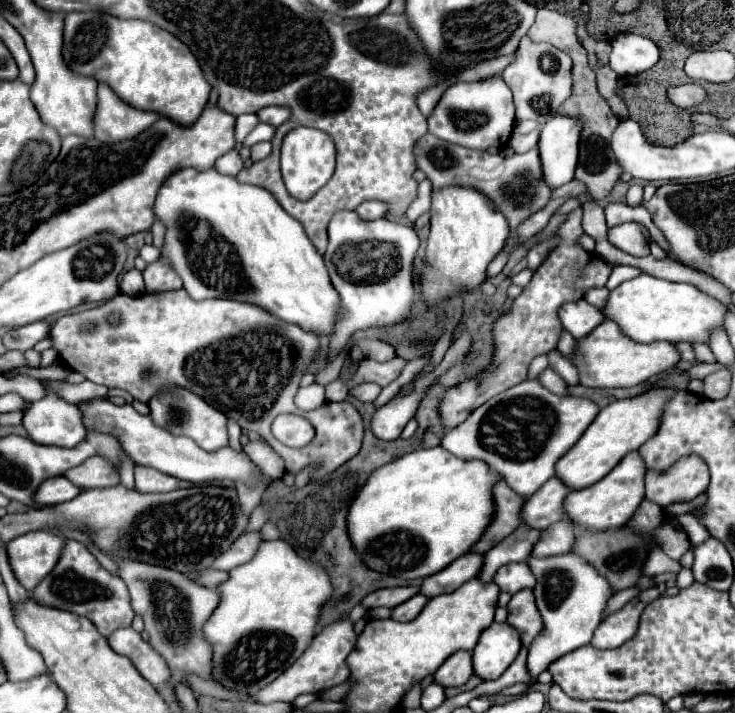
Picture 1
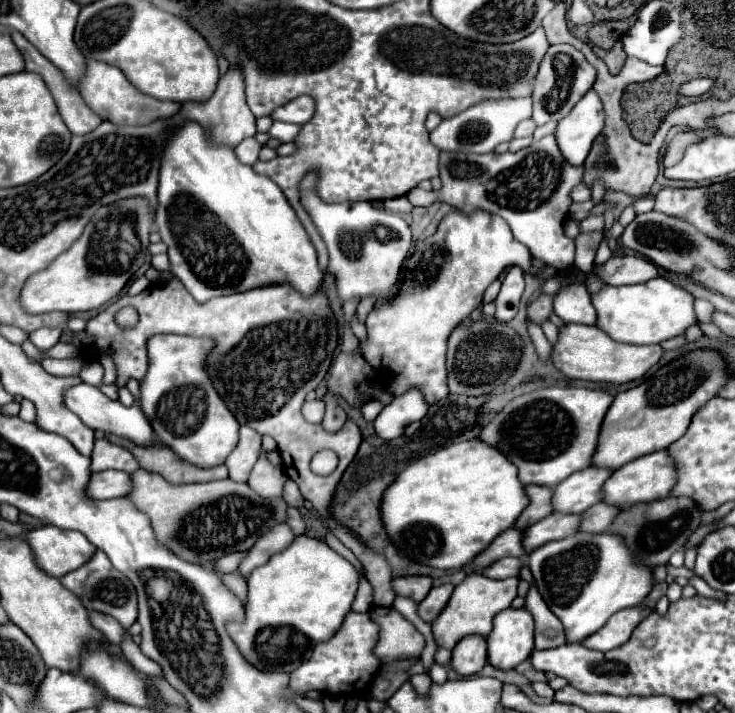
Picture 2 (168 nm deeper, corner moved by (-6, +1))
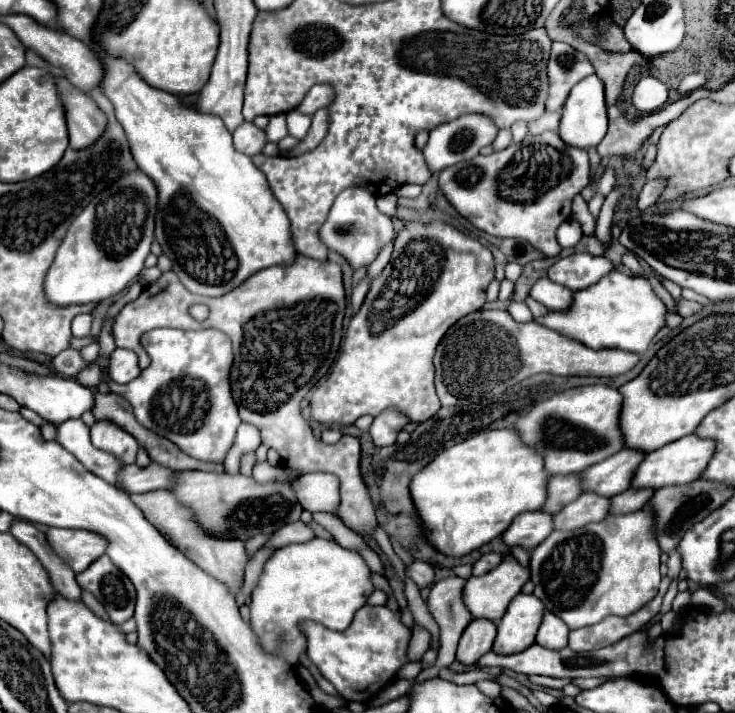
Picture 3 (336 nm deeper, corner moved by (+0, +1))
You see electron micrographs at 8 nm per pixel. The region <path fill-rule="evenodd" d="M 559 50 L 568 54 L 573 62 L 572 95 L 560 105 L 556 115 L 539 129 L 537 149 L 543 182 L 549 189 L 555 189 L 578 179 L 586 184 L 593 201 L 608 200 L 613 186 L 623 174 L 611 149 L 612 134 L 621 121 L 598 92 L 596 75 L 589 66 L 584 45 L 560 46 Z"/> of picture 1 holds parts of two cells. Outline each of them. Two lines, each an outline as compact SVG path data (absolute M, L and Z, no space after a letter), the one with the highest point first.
M560 46L560 49L570 56L573 65L571 70L572 95L560 105L556 115L572 117L581 124L579 157L575 170L575 179L578 179L588 187L593 201L608 200L613 186L623 174L620 166L616 164L612 149L611 137L614 129L620 124L620 118L610 110L608 103L597 89L596 75L589 66L587 51L582 46Z
M553 115L539 129L537 144L543 182L549 189L575 179L581 124L572 117Z

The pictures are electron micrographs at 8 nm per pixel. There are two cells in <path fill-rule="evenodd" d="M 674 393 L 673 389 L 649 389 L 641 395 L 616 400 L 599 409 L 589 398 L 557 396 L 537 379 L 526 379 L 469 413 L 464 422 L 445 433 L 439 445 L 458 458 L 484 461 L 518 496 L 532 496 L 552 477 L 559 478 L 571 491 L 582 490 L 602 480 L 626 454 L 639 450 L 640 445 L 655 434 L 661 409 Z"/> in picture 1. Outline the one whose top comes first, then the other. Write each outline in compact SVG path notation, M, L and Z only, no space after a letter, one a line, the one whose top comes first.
M526 379L520 382L520 384L512 386L512 388L508 388L508 390L500 392L500 394L497 394L496 396L490 398L490 400L487 400L486 403L483 404L483 406L480 406L477 408L477 410L469 413L468 418L466 418L464 422L461 422L461 424L458 424L458 426L456 426L456 428L452 428L452 430L449 430L445 433L445 436L442 437L442 441L439 442L439 445L442 446L442 448L448 450L448 453L452 453L458 458L463 458L464 460L484 461L484 463L489 466L489 468L491 468L491 471L493 471L493 473L499 475L500 478L502 478L506 482L506 485L508 485L513 492L516 492L518 496L527 498L529 496L532 496L532 494L535 494L535 492L537 492L537 490L539 490L547 480L555 477L556 461L564 456L564 454L566 454L566 452L568 452L568 450L570 450L570 448L572 448L572 446L574 446L574 444L578 442L578 439L581 438L586 428L588 428L588 426L590 426L590 424L592 424L592 422L597 418L598 414L599 406L589 398L576 397L573 395L557 396L557 394L552 394L550 390L544 388L544 386L542 386L542 384L537 381L537 379Z
M649 389L641 395L616 400L599 409L597 418L586 428L578 442L556 461L555 478L559 478L571 491L588 488L602 480L626 454L639 450L640 445L655 434L661 409L674 393L673 389Z

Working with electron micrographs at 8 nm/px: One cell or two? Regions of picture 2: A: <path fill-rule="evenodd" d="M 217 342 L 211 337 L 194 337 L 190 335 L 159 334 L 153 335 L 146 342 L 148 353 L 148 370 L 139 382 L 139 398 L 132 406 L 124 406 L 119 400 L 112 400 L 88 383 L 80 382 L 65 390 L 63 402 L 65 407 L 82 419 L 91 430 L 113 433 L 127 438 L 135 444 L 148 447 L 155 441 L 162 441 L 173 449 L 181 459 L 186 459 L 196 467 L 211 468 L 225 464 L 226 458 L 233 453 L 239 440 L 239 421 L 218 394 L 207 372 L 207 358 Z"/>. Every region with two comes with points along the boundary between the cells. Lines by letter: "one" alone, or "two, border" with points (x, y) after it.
A: two, border (137, 402), (148, 421), (156, 440)

